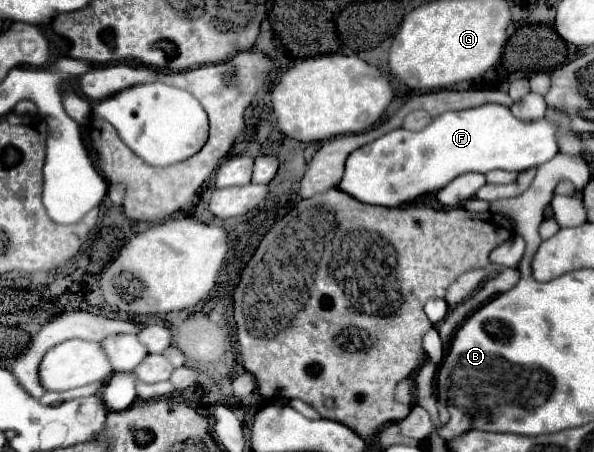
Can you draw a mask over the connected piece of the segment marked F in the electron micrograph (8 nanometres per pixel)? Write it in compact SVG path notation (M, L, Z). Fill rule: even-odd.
M483 104L469 110L459 112L445 112L437 116L427 128L421 132L409 132L409 130L393 130L375 142L355 150L345 164L345 176L339 184L339 188L359 202L365 204L377 204L377 206L401 206L405 202L415 200L421 194L441 190L447 186L453 178L465 172L489 172L489 170L515 170L523 172L533 166L541 166L549 162L559 152L557 144L557 124L543 120L519 120L513 116L513 112L507 106L501 104Z

